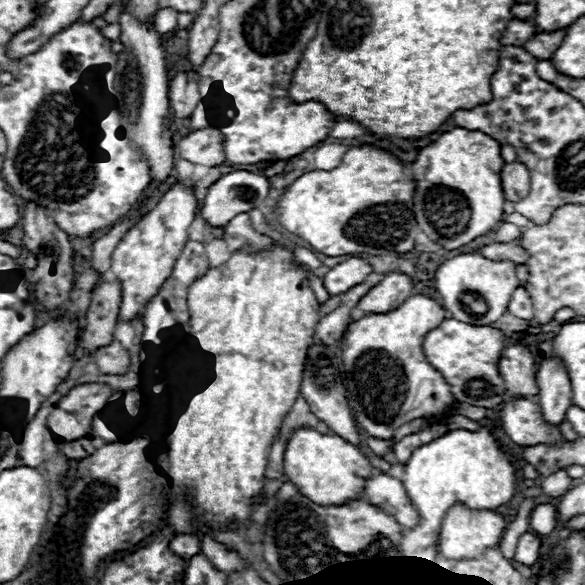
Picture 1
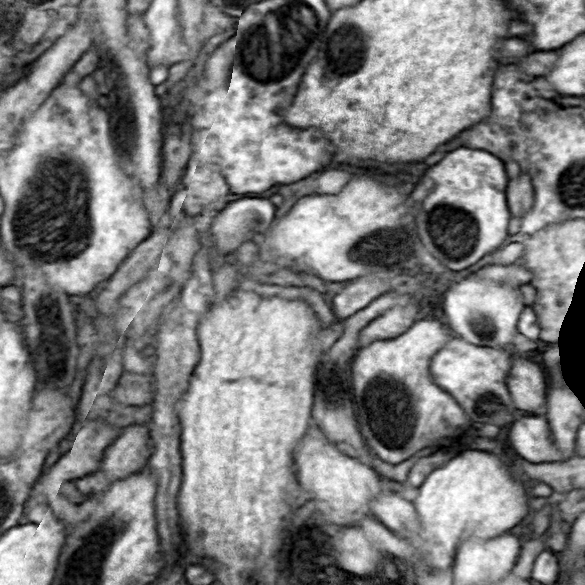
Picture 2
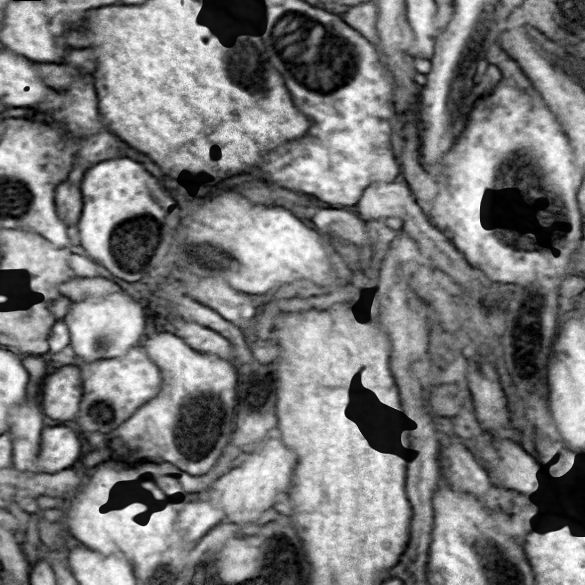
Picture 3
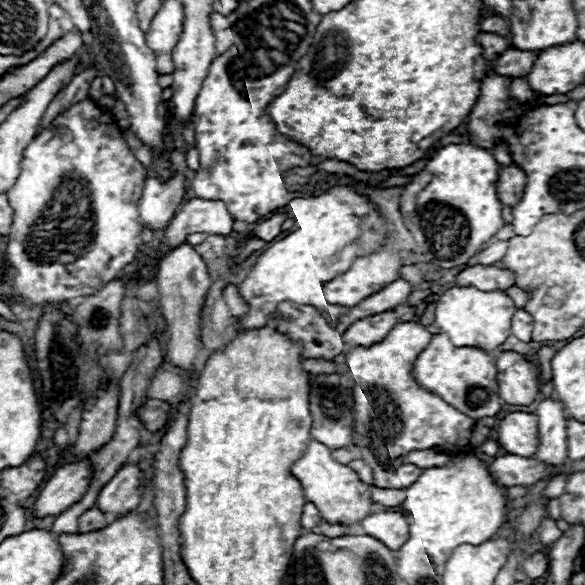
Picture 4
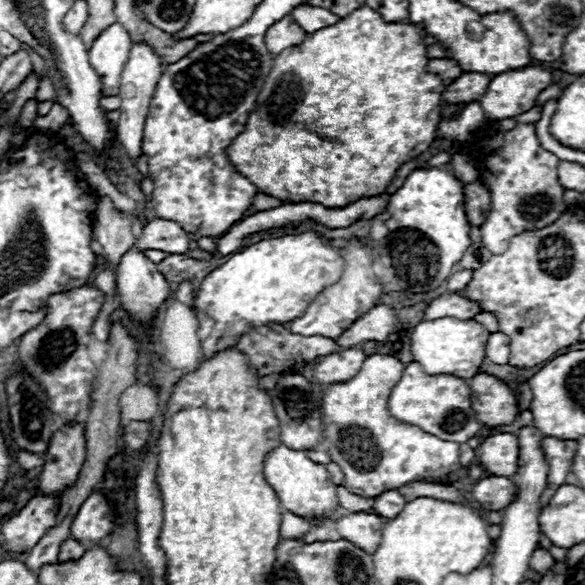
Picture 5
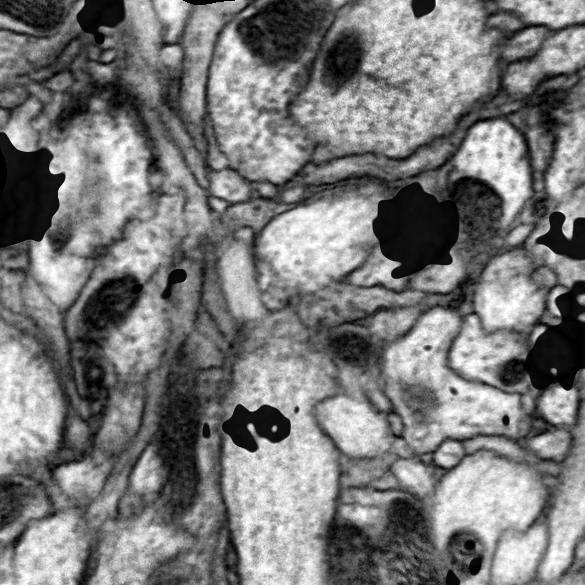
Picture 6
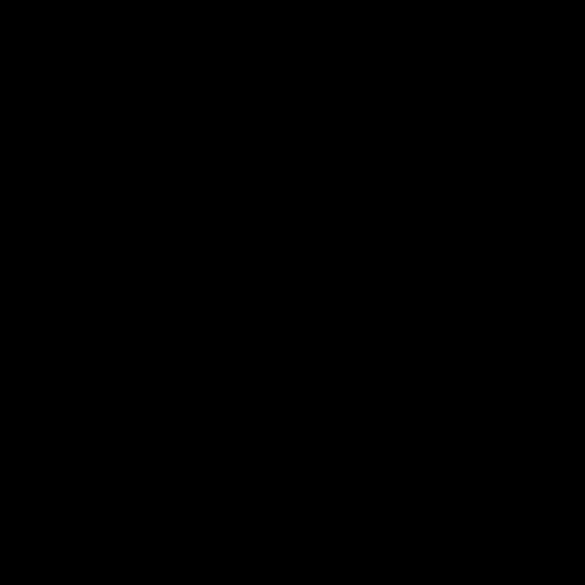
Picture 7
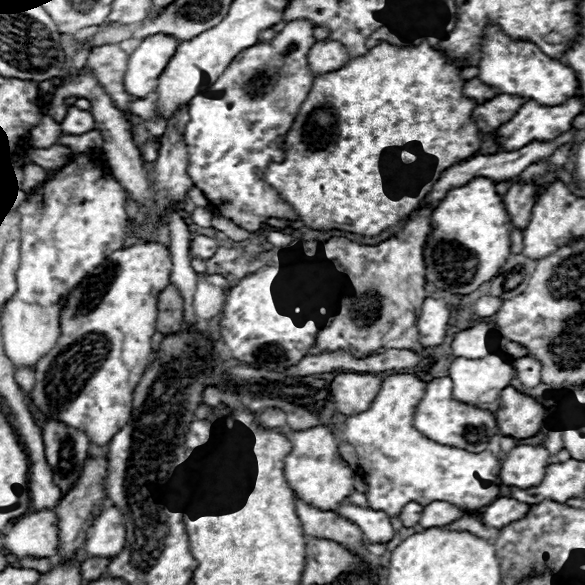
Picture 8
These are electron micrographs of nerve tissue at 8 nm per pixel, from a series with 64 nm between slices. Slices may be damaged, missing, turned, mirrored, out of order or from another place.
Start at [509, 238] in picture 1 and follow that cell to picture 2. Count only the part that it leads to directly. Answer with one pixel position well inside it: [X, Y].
[509, 256]

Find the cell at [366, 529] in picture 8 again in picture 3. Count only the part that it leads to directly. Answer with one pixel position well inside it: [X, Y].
[193, 521]

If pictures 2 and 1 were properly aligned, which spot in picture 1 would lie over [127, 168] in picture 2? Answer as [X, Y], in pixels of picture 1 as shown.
[132, 115]

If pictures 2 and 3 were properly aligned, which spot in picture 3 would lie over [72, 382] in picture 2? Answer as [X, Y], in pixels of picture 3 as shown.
[508, 371]

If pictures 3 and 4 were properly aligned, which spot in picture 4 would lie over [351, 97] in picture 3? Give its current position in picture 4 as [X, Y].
[238, 110]

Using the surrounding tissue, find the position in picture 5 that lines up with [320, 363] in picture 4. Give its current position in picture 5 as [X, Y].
[286, 372]

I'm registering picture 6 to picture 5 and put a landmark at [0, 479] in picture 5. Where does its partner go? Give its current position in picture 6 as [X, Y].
[60, 426]

